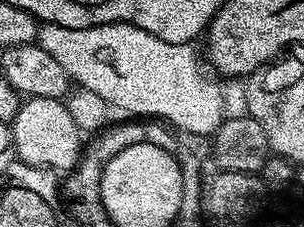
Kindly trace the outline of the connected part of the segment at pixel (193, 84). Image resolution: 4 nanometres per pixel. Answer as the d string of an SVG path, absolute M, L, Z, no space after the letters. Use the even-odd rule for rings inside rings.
M133 22L97 24L91 28L45 24L40 34L42 38L52 36L53 40L45 41L44 46L60 62L63 73L71 76L78 88L100 94L111 109L118 111L119 108L126 112L122 114L134 118L157 118L169 122L179 133L191 132L206 138L213 137L222 125L222 111L226 108L222 88L213 80L213 75L200 68L193 43L164 42L164 38L140 30Z

